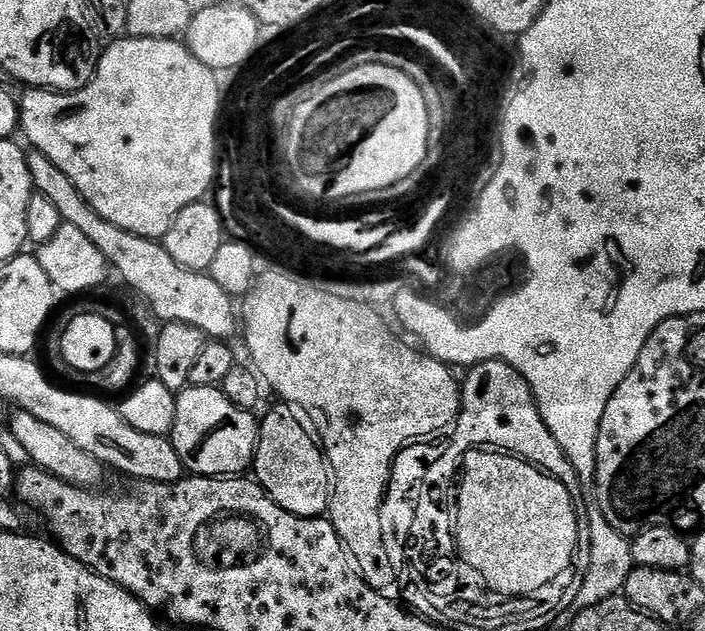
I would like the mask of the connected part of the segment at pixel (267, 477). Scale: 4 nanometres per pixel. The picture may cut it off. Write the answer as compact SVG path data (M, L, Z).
M276 402L264 420L262 416L258 424L254 479L282 510L295 516L320 518L327 513L330 503L330 469L317 433L308 423L306 413L287 402Z

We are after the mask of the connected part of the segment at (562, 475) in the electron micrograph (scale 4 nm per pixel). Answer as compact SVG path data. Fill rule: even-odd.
M483 360L481 364L471 365L469 372L472 373L462 380L460 415L456 417L451 449L460 452L470 448L491 448L528 460L548 475L556 476L558 482L570 490L576 515L587 513L586 496L578 474L574 466L570 466L570 458L562 454L562 446L554 442L554 434L550 434L542 418L526 378L502 360Z

